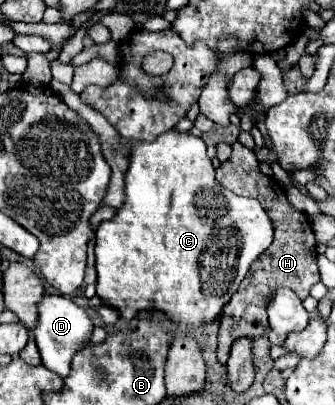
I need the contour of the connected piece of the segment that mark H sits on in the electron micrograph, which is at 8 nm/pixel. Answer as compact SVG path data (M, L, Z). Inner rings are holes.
M233 144L231 158L217 168L217 180L221 186L229 188L235 194L257 198L265 208L265 212L269 214L275 230L273 244L263 252L263 256L259 256L257 262L253 262L239 290L231 296L229 304L221 312L223 316L221 316L221 328L219 328L217 358L221 364L225 364L229 358L229 348L237 338L263 336L263 330L267 326L267 302L271 300L273 292L277 288L291 288L301 300L305 300L309 296L311 286L319 282L319 270L317 270L315 234L309 224L309 218L303 212L297 212L289 204L285 190L281 190L275 180L271 180L259 170L259 160L253 150L245 148L243 144Z

